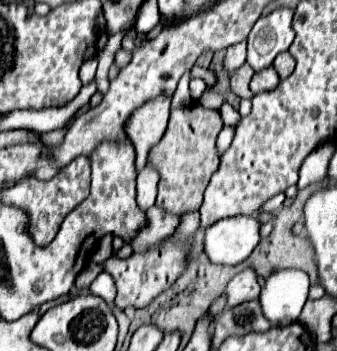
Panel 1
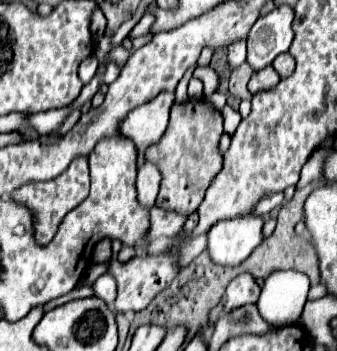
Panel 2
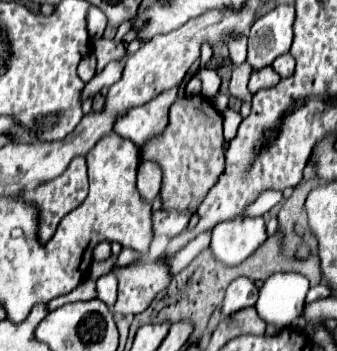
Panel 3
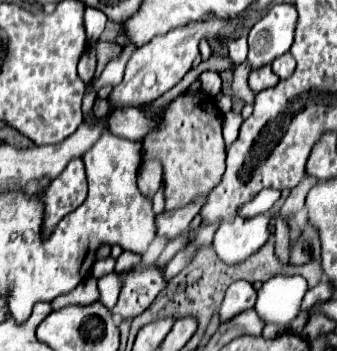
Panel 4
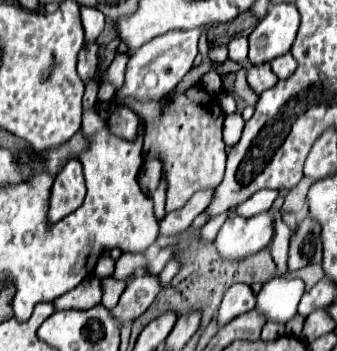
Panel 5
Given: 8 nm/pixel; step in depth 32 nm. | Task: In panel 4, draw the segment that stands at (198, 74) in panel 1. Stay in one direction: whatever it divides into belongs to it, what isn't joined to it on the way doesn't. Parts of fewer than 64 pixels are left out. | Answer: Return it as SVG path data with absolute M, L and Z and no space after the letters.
M205 71L199 76L201 82L201 89L212 95L216 96L221 92L222 80L217 72Z

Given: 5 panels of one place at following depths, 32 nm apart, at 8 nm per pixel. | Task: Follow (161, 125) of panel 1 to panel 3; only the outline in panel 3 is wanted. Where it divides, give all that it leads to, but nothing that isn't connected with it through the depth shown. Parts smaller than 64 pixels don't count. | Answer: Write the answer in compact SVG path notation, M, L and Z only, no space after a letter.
M180 88L162 92L152 102L140 106L140 108L128 110L124 116L116 118L114 132L128 138L128 140L132 140L134 144L138 144L142 148L150 138L158 136L166 128L166 124L168 124L168 108L176 100L178 90Z

